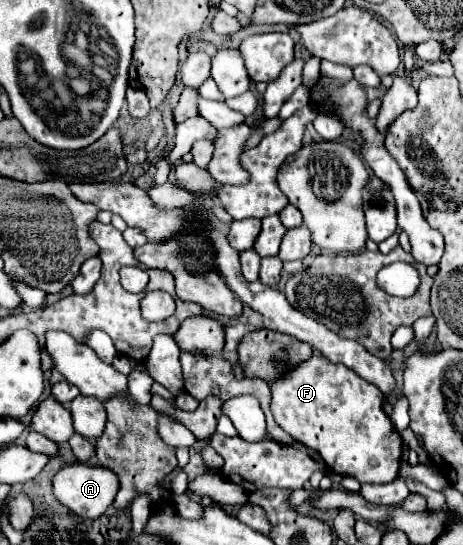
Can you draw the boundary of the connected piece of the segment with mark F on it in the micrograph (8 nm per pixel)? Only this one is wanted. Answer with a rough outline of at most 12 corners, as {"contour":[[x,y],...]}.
{"contour":[[312,355],[268,385],[276,423],[332,473],[398,477],[384,393]]}

